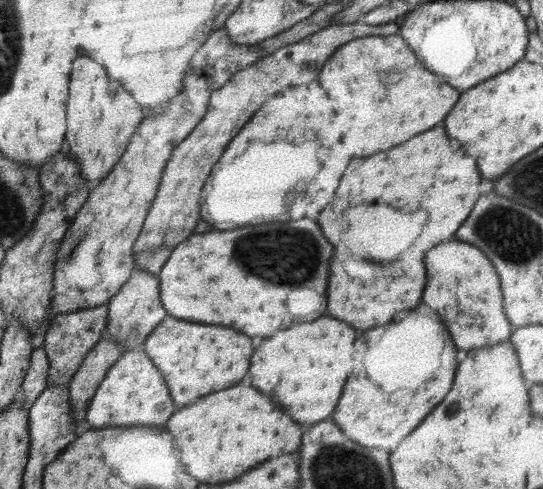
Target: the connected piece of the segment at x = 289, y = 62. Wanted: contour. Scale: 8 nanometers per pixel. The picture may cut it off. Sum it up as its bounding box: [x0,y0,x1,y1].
[134,21,401,257]

